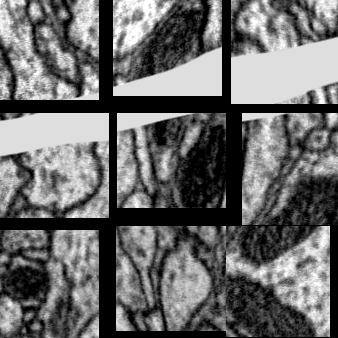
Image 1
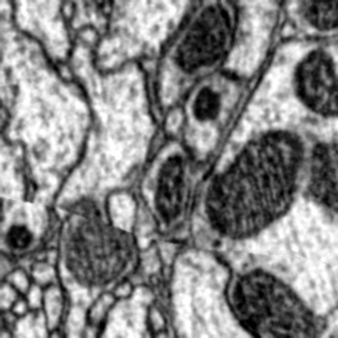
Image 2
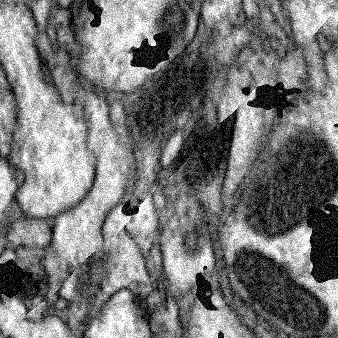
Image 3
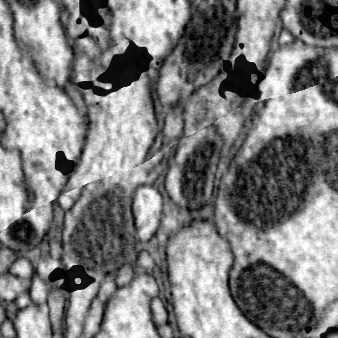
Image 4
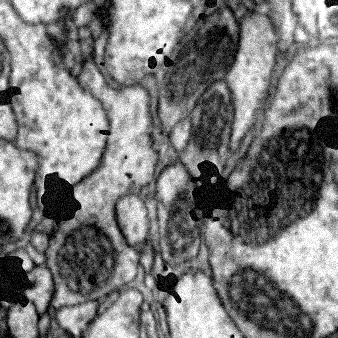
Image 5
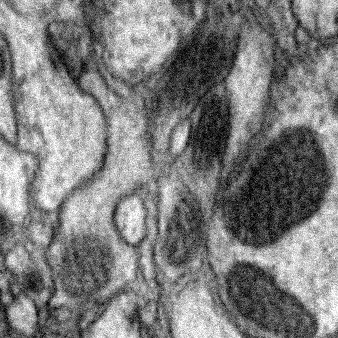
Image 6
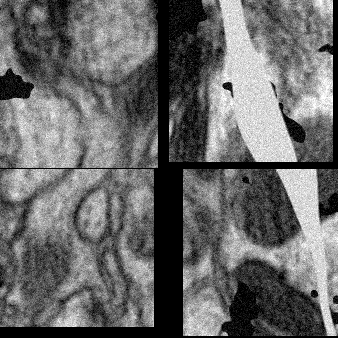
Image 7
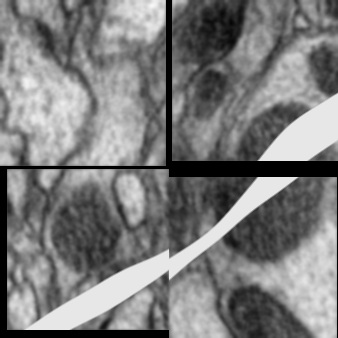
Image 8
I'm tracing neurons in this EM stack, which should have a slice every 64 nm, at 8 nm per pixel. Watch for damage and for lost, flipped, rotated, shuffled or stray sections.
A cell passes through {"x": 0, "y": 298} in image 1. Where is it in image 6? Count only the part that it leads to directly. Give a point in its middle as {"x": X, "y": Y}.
{"x": 22, "y": 316}

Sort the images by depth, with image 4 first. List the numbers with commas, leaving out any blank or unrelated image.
4, 2, 8, 5, 6, 7, 3, 1

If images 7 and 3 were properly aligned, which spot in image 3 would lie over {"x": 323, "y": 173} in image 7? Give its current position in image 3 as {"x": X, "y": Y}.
{"x": 301, "y": 171}

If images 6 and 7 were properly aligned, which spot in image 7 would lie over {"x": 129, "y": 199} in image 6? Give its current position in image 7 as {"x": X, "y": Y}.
{"x": 96, "y": 193}

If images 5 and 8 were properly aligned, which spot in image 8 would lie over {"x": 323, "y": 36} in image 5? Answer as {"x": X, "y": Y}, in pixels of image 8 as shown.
{"x": 324, "y": 24}

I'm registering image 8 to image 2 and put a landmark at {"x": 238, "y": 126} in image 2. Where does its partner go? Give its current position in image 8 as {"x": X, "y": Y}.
{"x": 242, "y": 105}

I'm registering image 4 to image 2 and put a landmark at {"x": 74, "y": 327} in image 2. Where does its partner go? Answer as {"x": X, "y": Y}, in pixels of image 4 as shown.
{"x": 77, "y": 318}

